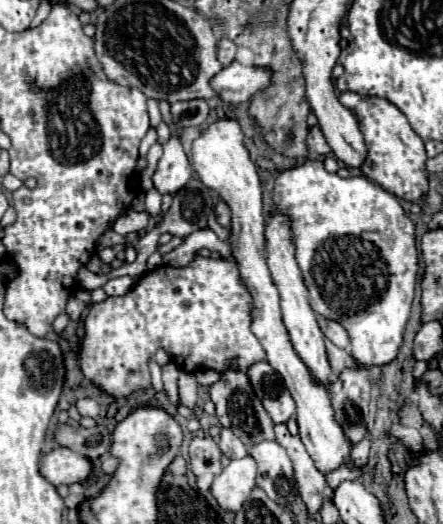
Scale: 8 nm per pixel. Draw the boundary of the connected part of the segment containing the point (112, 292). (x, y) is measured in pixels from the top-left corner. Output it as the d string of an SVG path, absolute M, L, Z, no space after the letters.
M129 276L110 279L103 287L108 296L123 296L134 286L134 281Z

